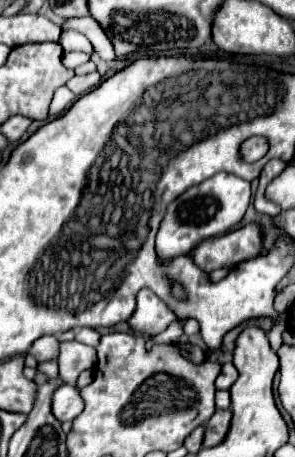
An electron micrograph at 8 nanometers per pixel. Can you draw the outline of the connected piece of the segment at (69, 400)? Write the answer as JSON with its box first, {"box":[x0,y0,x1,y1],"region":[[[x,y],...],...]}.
{"box":[53,384,83,422],"region":[[[63,384],[53,394],[53,414],[59,422],[73,420],[83,412],[83,398],[77,386]]]}

